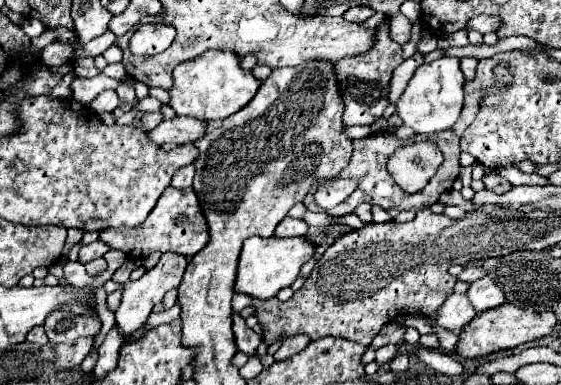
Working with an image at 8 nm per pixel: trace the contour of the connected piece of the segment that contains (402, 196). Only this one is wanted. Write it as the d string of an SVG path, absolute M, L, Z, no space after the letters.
M467 94L467 96L465 96L465 102L463 102L463 112L461 112L457 124L455 124L453 128L445 130L445 132L439 132L439 134L431 136L431 142L435 142L435 144L439 146L439 150L443 152L445 160L443 160L443 164L439 166L437 174L429 180L429 184L427 184L421 192L417 192L417 194L407 194L407 192L403 192L403 190L393 182L393 178L391 178L389 172L387 172L387 160L389 160L389 156L401 146L399 140L393 136L393 132L381 132L381 134L375 134L375 136L365 136L365 138L361 138L361 140L353 140L353 156L351 156L351 162L349 162L349 166L339 174L339 178L357 178L357 188L355 188L355 192L353 192L347 200L343 200L337 208L331 208L331 210L327 210L327 212L329 212L331 216L345 216L345 214L351 214L361 202L369 202L369 204L381 206L383 210L389 212L391 218L395 218L401 210L419 212L419 210L431 206L433 202L437 202L439 194L445 192L445 190L449 190L449 188L453 186L453 182L457 180L457 176L459 176L459 170L461 170L461 162L459 162L461 154L460 138L465 129L471 124L471 120L475 118L477 110L479 110L479 98L481 98L479 94Z

